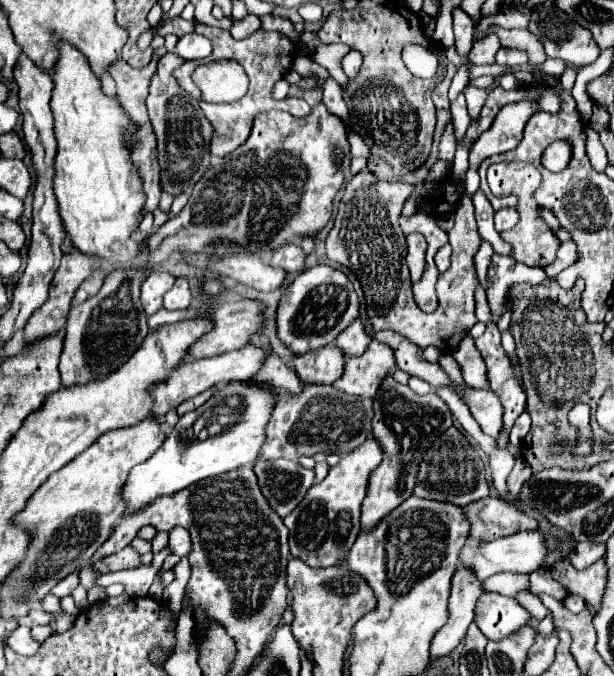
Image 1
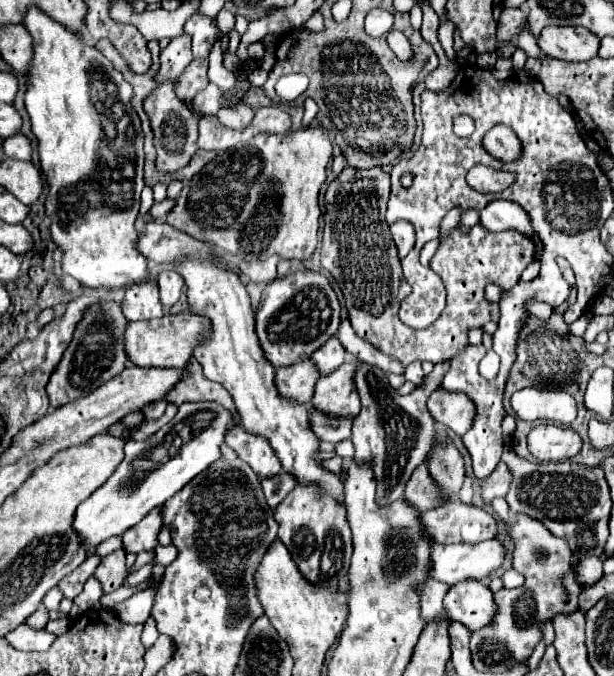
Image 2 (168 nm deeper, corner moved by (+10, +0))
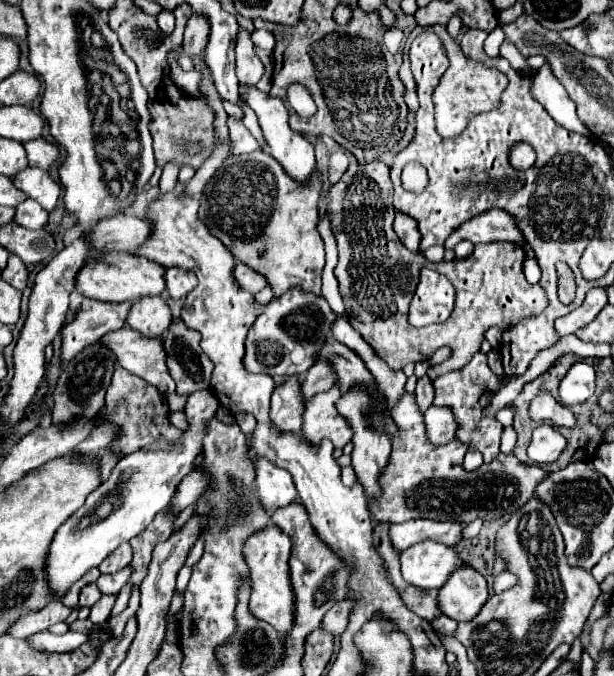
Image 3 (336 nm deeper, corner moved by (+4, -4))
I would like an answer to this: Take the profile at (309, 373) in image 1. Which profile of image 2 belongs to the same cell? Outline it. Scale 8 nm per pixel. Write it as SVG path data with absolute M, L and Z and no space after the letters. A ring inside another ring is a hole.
M310 357L306 361L298 361L298 365L276 369L276 385L280 395L298 403L310 403L318 377L318 367L310 361Z

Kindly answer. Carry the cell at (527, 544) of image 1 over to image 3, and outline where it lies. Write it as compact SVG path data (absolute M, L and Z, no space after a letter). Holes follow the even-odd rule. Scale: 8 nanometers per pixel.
M422 541L400 553L402 577L420 589L440 589L448 575L464 565L458 553L436 541Z

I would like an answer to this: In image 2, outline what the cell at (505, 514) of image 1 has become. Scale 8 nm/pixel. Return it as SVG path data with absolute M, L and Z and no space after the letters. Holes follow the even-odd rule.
M460 499L422 513L422 525L436 543L480 543L498 535L498 523L490 513Z

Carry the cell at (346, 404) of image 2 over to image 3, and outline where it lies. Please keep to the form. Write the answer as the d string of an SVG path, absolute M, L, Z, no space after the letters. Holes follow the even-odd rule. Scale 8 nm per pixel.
M332 387L326 393L318 393L304 407L304 423L300 435L312 443L320 445L322 439L330 439L334 447L344 447L352 439L352 431L344 417L336 411L336 401L340 399L340 391Z

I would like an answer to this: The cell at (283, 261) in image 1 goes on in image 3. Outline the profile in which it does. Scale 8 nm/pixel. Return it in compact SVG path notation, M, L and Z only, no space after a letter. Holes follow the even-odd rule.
M238 263L234 269L232 269L232 277L238 285L242 285L244 291L250 291L250 293L258 293L260 289L264 289L268 283L262 275L258 275L256 271L252 271L248 265L242 265Z

